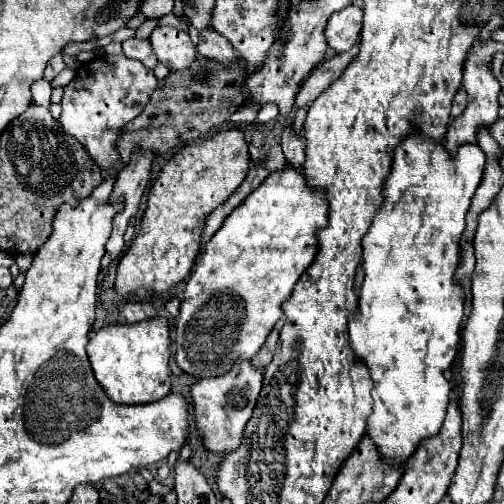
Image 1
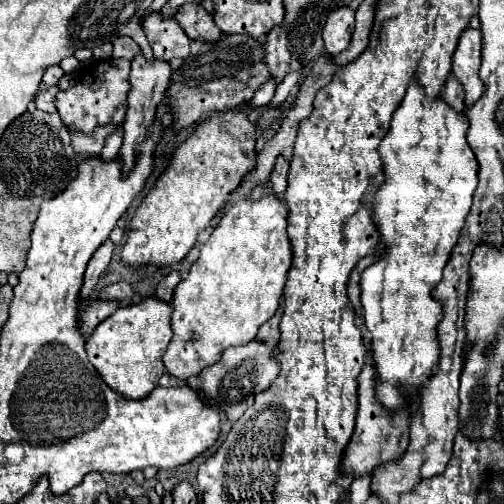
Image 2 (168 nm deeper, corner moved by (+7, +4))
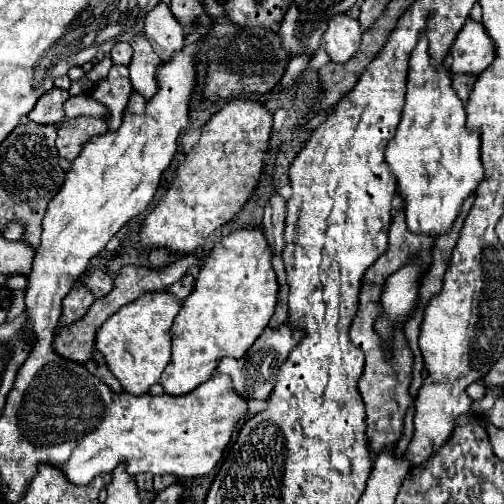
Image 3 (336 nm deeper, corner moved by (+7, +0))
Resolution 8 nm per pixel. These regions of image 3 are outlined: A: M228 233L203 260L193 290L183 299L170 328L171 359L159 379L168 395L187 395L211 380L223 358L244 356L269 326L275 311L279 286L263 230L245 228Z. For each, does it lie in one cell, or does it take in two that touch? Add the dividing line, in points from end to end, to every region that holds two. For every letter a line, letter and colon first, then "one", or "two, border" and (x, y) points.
A: one

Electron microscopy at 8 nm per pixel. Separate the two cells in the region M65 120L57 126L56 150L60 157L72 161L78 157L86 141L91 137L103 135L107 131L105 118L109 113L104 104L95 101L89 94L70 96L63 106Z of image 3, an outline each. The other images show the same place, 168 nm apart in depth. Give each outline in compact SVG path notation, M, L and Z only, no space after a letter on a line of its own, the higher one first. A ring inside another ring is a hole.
M89 94L70 96L63 106L66 119L89 116L100 119L108 117L109 113L104 104L95 101Z
M80 116L65 119L57 126L56 150L60 157L72 161L78 157L86 141L107 131L105 119Z

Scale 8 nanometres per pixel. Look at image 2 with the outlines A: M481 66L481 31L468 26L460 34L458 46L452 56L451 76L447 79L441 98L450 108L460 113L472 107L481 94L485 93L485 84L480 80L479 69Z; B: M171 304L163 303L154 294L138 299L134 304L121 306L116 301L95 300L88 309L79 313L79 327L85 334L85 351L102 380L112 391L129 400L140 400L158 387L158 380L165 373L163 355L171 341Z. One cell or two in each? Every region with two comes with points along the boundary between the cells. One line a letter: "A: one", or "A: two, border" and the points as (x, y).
A: two, border (451, 76), (461, 85), (465, 109)
B: two, border (120, 305), (102, 320), (86, 337)

